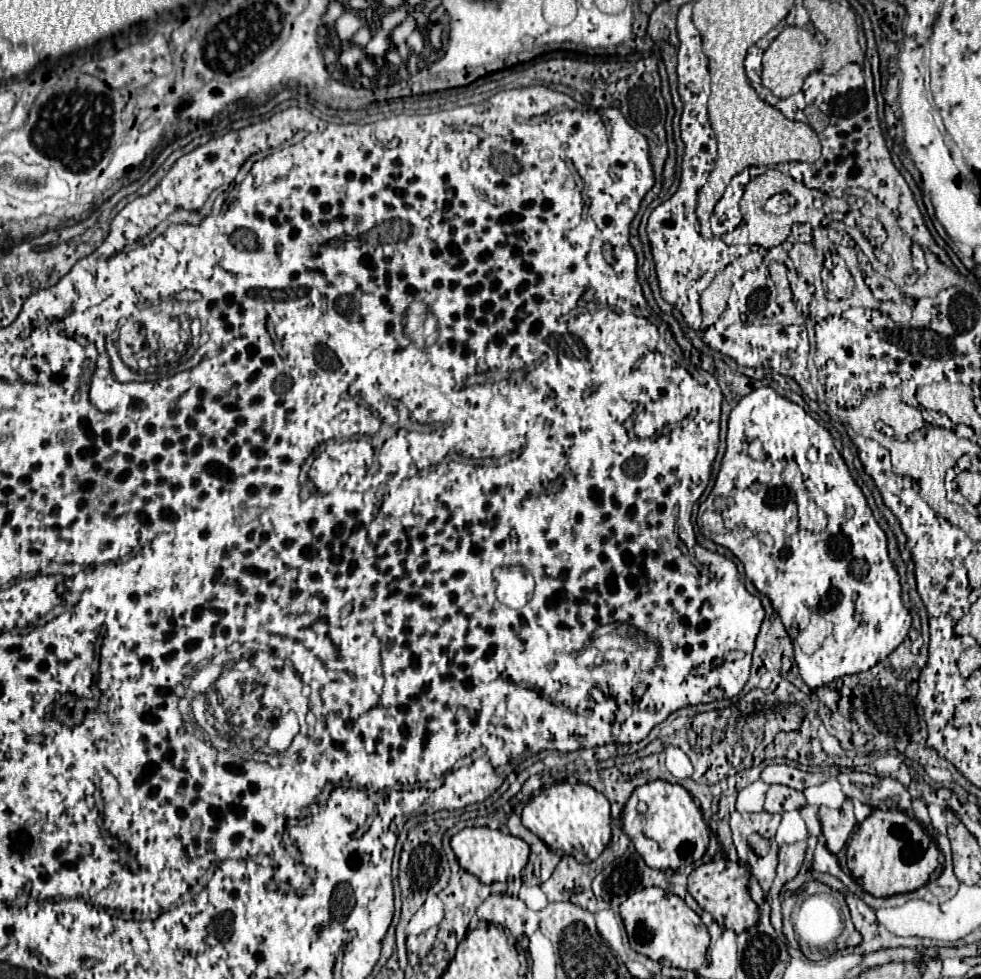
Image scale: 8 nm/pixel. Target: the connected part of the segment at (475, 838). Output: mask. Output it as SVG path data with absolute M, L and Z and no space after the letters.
M488 827L462 829L452 837L452 851L458 857L460 867L476 875L484 885L492 885L494 881L508 881L508 877L518 877L526 867L530 855L530 847L522 839Z

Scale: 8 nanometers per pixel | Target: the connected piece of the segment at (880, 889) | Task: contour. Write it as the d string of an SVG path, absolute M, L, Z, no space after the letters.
M872 809L870 817L858 825L848 843L848 869L854 881L874 897L894 897L912 893L924 883L940 865L940 849L926 835L922 825L902 811Z

